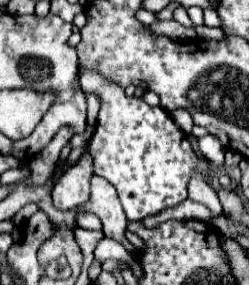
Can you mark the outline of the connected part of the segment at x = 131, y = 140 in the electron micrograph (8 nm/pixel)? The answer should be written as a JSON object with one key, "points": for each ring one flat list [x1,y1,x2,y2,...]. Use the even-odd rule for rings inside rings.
{"points":[[93,71,81,73,81,89,101,95,101,111,87,151,93,157,93,173,117,189,127,221,143,221,189,199,187,185,195,173,211,183,211,163,195,153,189,137,175,125,167,111,149,107,143,99,127,97,121,87,105,83]]}

